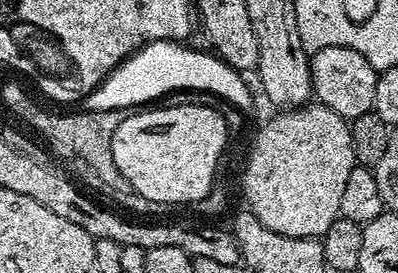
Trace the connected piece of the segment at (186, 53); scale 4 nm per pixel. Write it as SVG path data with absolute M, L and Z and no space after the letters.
M175 40L152 42L141 47L114 69L99 87L83 96L80 107L88 112L107 112L114 108L128 111L183 90L208 91L243 114L253 114L252 95L239 71L232 69L213 52L192 50Z

